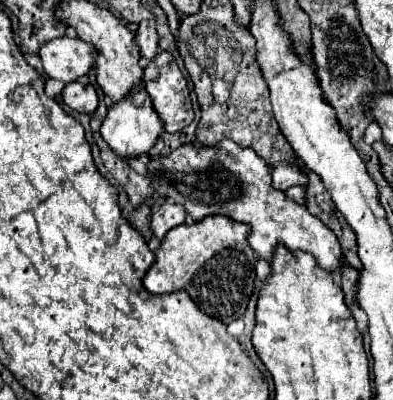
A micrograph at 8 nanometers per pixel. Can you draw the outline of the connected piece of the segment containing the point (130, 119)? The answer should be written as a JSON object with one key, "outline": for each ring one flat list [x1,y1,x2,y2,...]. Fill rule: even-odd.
{"outline":[[138,88,138,92,130,92,130,96,122,98,120,102,114,102,108,108,108,114,100,126,102,138,108,142,108,146,120,156,120,158,130,158,138,154,148,154,154,142,158,140,160,132,164,130,158,114,152,108,150,96,146,94,144,88]]}

